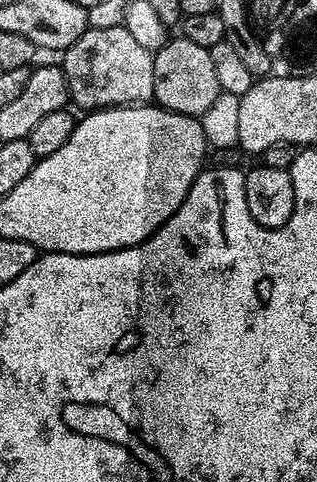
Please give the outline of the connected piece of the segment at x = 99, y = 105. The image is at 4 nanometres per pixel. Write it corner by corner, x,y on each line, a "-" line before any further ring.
123,26
114,28
89,28
85,34
78,36
68,50
63,51
62,69
68,81
68,97
73,107
81,106
81,111
106,110
109,106
131,106
144,104
152,98
154,92
153,51
141,48
126,32

